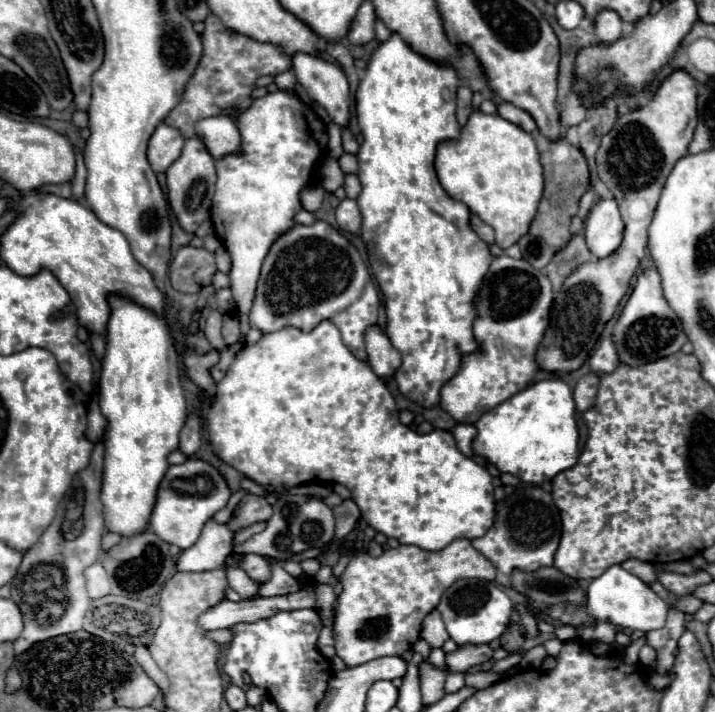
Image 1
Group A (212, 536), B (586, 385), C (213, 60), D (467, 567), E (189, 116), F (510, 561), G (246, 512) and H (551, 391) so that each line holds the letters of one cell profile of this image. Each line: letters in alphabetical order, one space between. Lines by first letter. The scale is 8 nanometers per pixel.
A
B
C E
D
F
G
H

